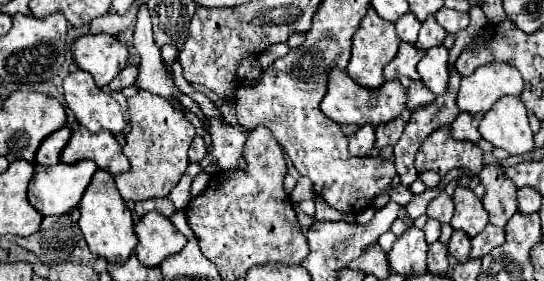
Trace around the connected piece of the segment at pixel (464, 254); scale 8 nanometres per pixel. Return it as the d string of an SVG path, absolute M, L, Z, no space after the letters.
M453 231L451 239L449 239L449 253L457 259L457 261L469 261L469 235L461 233L461 231Z

